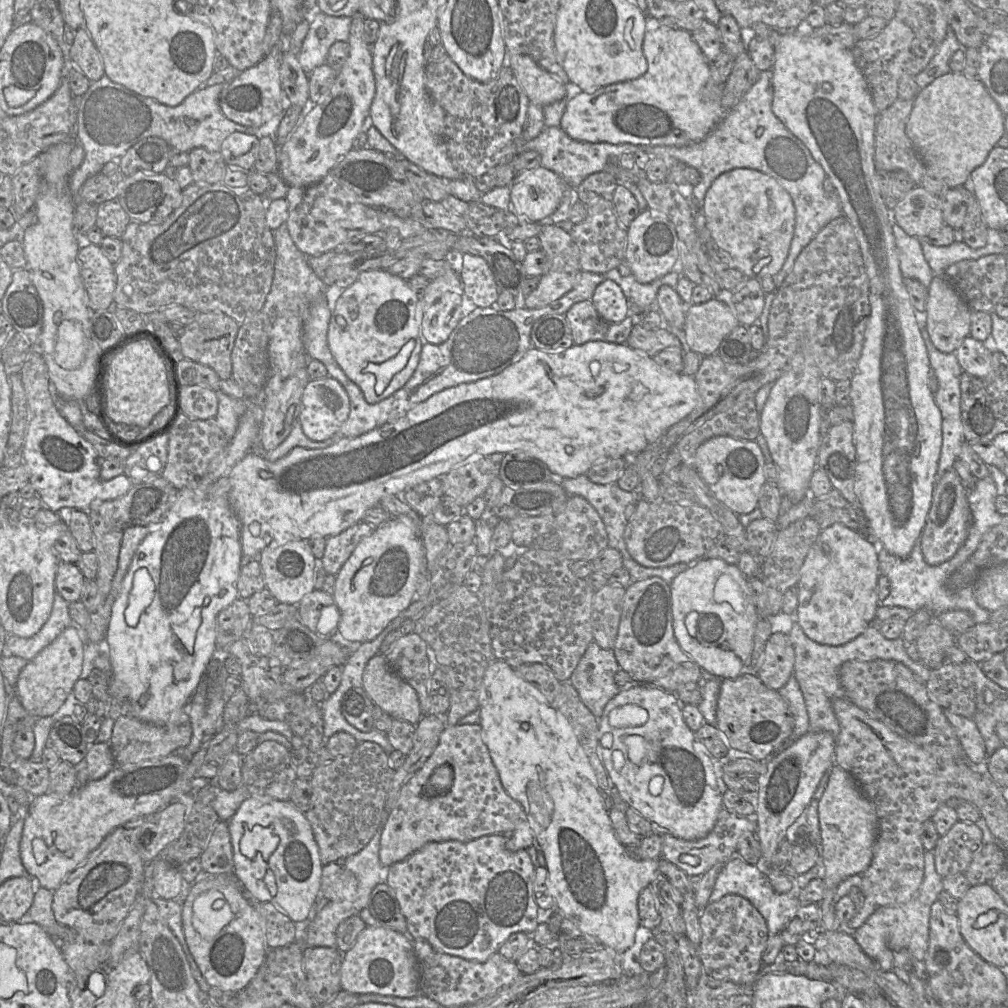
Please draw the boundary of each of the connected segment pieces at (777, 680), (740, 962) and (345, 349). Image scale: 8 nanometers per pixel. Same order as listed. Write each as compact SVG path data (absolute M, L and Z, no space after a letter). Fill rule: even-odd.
M774 632L764 649L764 660L757 670L761 681L778 691L794 675L795 651L788 634Z
M729 894L708 903L699 913L701 940L697 947L703 973L712 979L752 985L762 969L762 954L769 938L766 921L745 898Z
M374 269L361 272L357 280L345 288L336 301L328 325L328 346L339 367L361 389L365 400L370 404L386 399L403 387L418 365L423 344L420 335L419 299L407 280L386 269ZM350 299L357 302L356 319L351 319L349 315Z

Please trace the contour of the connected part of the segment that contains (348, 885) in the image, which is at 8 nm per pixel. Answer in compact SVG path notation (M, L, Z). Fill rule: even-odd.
M335 862L323 865L320 895L328 901L353 901L357 892L355 875Z

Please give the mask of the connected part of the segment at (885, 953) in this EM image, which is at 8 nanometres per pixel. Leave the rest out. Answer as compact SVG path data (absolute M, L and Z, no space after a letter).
M933 851L924 852L924 879L909 902L900 906L876 907L869 918L851 932L862 951L883 971L894 969L894 952L905 952L914 961L924 961L929 943L929 920L932 904L943 891L943 878L937 873Z

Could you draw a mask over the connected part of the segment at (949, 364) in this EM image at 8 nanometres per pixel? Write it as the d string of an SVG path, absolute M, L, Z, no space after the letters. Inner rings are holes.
M922 329L922 338L925 342L930 366L933 369L937 380L938 390L934 396L935 403L939 407L942 414L942 432L943 432L943 443L942 450L938 465L938 471L936 474L936 483L943 476L943 474L952 469L956 459L959 458L959 453L962 449L962 444L966 442L963 432L963 425L961 420L961 389L960 389L960 378L963 373L959 362L953 353L946 354L939 351L932 342L927 329Z

